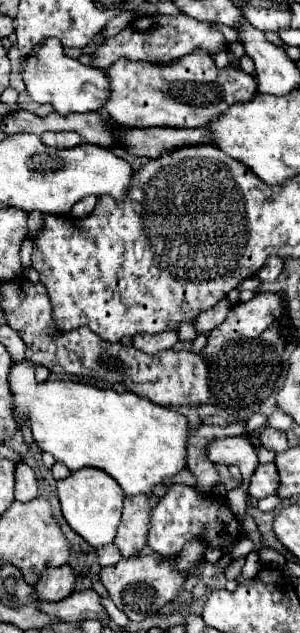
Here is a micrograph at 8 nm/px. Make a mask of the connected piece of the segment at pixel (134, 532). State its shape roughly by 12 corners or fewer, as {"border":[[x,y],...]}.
{"border":[[165,494],[125,498],[113,540],[123,558],[147,546],[151,512]]}

